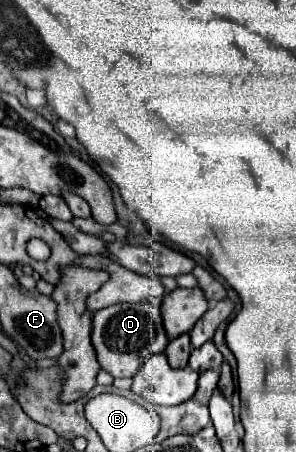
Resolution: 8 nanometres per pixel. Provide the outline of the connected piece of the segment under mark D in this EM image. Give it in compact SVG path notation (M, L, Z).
M150 301L148 303L120 303L112 307L104 307L102 311L96 311L92 317L92 345L98 355L98 363L104 371L108 371L112 377L134 377L144 363L154 353L162 353L168 345L168 337L162 325L160 317L160 307L154 307Z

